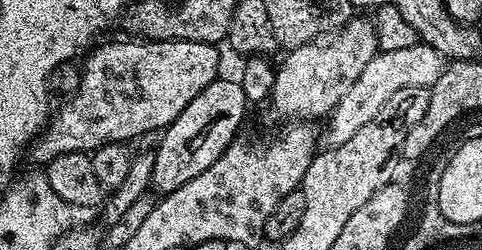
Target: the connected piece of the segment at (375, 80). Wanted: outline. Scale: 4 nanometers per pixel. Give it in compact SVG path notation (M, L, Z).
M416 44L413 48L400 48L394 52L380 50L369 60L369 65L361 71L361 76L357 76L356 82L341 96L341 100L329 115L331 123L325 130L325 142L328 147L340 146L345 144L345 140L350 140L353 132L381 112L389 100L389 96L394 96L396 92L401 92L401 88L430 88L441 76L445 59L442 54L438 54L433 48L422 44Z

